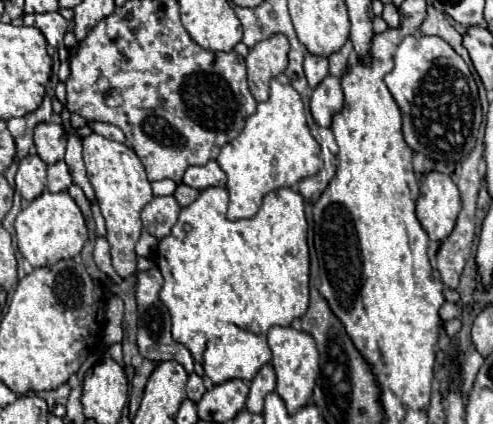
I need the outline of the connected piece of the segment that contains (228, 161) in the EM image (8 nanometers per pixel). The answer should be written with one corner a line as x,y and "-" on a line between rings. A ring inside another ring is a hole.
273,78
269,100
257,104
257,112
247,118
243,132
221,148
217,164
227,174
229,220
255,216
265,194
279,188
291,188
299,180
319,172
323,168
323,160
319,158
319,144
309,132
305,106
299,92
289,84
285,86

